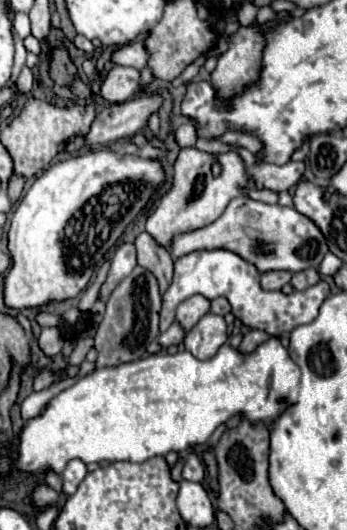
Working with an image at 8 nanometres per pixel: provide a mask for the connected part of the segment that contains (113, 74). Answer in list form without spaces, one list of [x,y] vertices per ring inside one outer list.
[[[114,66],[104,82],[100,96],[112,104],[116,102],[126,102],[132,96],[136,96],[142,90],[140,86],[140,70],[136,68],[126,68],[126,66]]]

